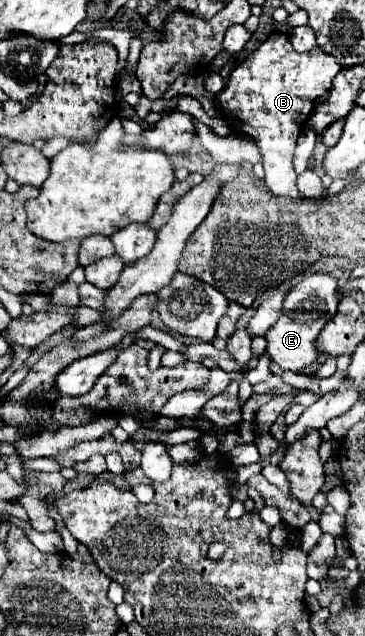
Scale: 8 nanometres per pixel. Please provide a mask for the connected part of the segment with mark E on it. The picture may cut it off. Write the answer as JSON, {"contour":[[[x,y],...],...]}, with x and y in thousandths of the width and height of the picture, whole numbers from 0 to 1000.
{"contour":[[[849,431],[778,465],[767,503],[723,525],[734,538],[729,557],[767,582],[816,585],[822,579],[838,579],[866,566],[866,528],[877,525],[888,509],[921,494],[926,484],[926,469],[915,465],[921,453],[921,437],[899,431]]]}

